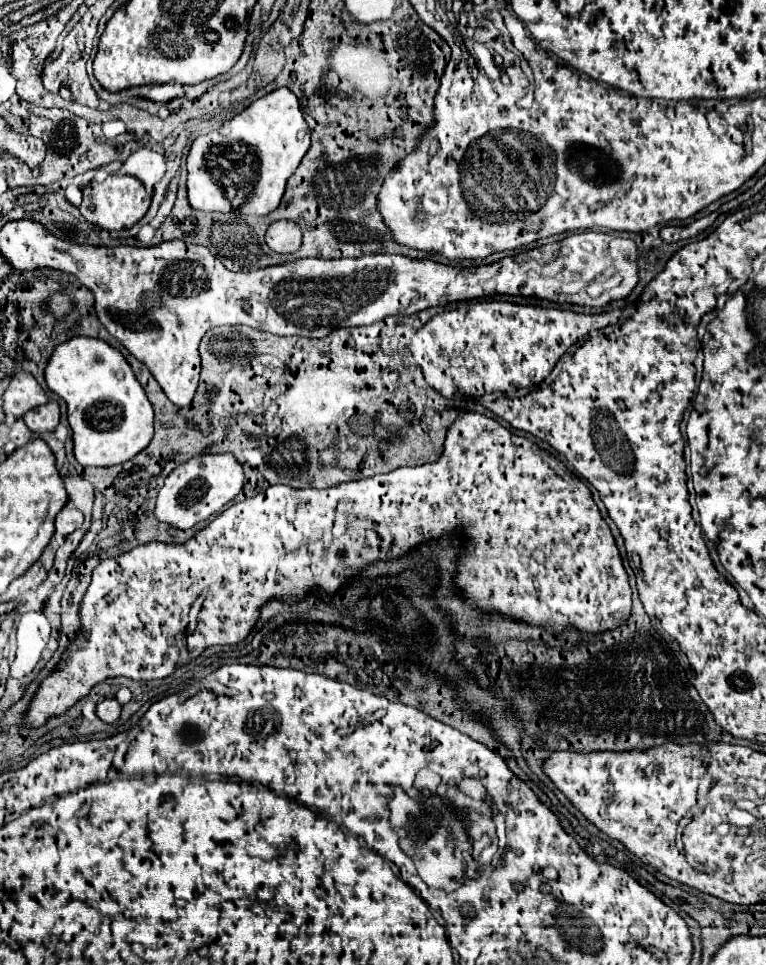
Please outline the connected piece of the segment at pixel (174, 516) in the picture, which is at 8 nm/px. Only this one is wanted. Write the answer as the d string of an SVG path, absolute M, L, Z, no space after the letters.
M198 455L190 461L178 465L164 481L164 487L158 493L154 515L160 523L166 523L174 529L188 531L196 523L208 519L228 505L244 485L244 473L234 455Z

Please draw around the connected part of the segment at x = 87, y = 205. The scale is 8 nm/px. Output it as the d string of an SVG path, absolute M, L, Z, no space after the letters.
M108 175L102 183L92 181L90 185L84 187L84 201L80 205L80 213L94 225L106 229L106 231L120 231L120 229L130 229L134 223L138 223L148 207L150 207L150 197L144 189L144 185L138 179L132 179L130 175Z

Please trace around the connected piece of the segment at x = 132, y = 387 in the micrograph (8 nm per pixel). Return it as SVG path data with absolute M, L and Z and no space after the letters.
M72 337L58 345L46 365L46 383L68 405L68 423L74 437L76 461L84 467L112 467L136 457L154 437L154 409L134 377L124 355L108 343L92 337Z

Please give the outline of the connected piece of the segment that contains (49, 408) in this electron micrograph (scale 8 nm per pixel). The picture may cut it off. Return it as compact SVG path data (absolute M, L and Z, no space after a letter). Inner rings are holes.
M48 401L24 415L24 423L34 431L34 433L46 433L54 431L56 425L60 423L60 405L56 401Z

